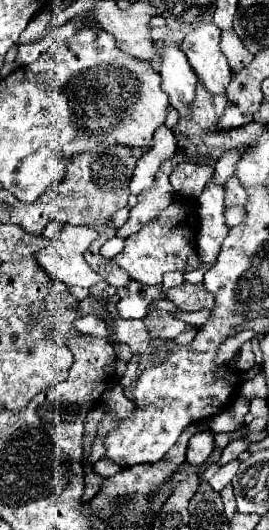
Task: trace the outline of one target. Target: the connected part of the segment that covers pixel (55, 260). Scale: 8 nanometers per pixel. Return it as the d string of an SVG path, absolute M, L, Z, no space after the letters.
M65 226L61 234L37 254L37 262L49 276L65 282L67 286L91 288L105 280L101 274L91 270L83 258L83 252L97 234L99 232L93 226Z

